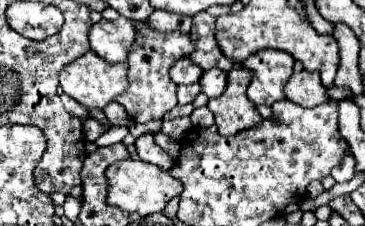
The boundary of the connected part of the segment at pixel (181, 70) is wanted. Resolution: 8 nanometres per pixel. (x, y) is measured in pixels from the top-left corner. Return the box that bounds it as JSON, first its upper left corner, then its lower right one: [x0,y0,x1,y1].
[171,58,203,84]

